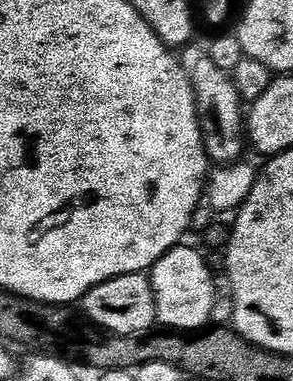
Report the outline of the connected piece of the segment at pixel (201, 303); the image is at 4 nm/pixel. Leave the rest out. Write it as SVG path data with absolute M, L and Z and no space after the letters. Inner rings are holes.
M179 245L173 247L149 272L150 284L154 287L154 300L158 310L157 322L163 323L163 328L173 329L178 333L187 331L201 331L211 322L210 314L214 311L214 275L206 264L206 259L194 247Z

